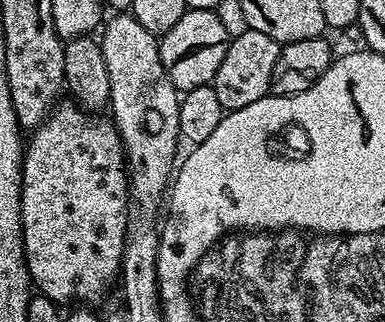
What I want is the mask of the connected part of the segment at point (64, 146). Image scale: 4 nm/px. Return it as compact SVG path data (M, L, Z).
M59 104L48 114L47 119L40 126L35 127L33 133L26 139L25 149L23 151L23 160L21 163L21 185L19 187L19 215L21 216L21 224L23 225L23 261L27 263L27 273L31 275L31 281L34 289L40 294L44 294L49 300L66 304L66 302L75 302L71 304L95 304L91 302L99 302L111 290L111 285L116 285L119 277L119 265L123 263L123 249L125 248L125 240L127 239L127 159L123 157L123 141L119 138L119 130L116 128L114 121L110 117L101 117L98 113L88 112L80 108L78 105L63 106Z

